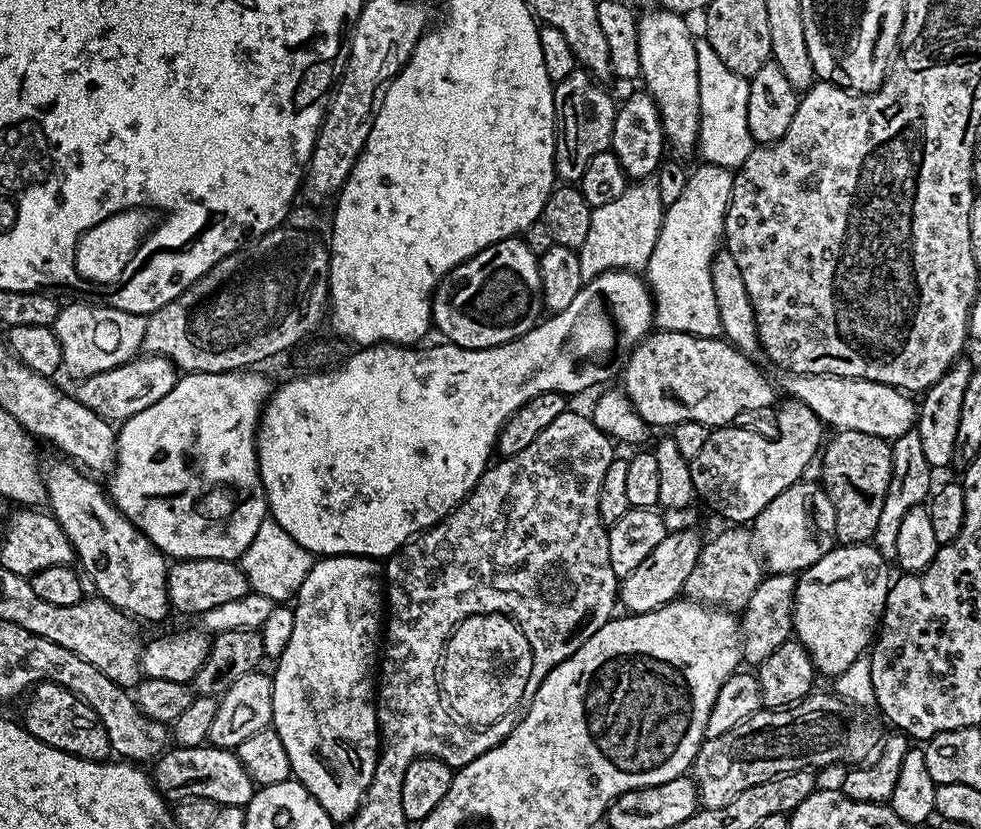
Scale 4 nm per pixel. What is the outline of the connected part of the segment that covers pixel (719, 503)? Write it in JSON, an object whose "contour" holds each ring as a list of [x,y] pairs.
{"contour":[[[784,398],[784,401],[775,409],[776,412],[776,433],[773,436],[763,436],[752,428],[736,428],[740,426],[725,426],[709,431],[702,450],[698,450],[696,457],[691,460],[691,471],[693,478],[693,490],[701,500],[704,499],[714,511],[720,516],[725,516],[736,526],[752,522],[762,510],[765,510],[768,503],[778,497],[787,487],[799,481],[808,463],[817,459],[822,445],[825,443],[826,425],[806,406],[798,400]]]}

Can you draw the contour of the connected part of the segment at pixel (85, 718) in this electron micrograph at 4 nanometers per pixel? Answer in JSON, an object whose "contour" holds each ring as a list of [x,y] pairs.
{"contour":[[[41,682],[27,693],[26,699],[28,699],[28,705],[24,708],[22,723],[27,732],[34,734],[34,738],[83,760],[107,761],[113,755],[110,738],[106,738],[106,726],[102,726],[94,709],[82,698],[75,696],[69,688],[51,682]]]}

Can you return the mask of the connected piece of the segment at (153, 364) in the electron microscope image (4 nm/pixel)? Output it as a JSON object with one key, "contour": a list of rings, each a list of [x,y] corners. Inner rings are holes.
{"contour":[[[146,354],[133,357],[128,362],[108,371],[95,372],[93,375],[83,377],[77,383],[79,384],[77,388],[73,389],[72,395],[88,409],[94,409],[104,420],[120,424],[129,420],[134,414],[138,414],[139,411],[146,410],[147,407],[154,405],[159,399],[164,398],[176,385],[179,377],[180,374],[176,365],[172,364],[169,359],[164,356]]]}

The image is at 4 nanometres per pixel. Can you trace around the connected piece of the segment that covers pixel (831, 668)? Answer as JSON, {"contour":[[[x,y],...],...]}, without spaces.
{"contour":[[[836,546],[833,550],[825,551],[824,556],[820,561],[814,562],[808,569],[799,573],[796,580],[796,597],[792,599],[792,630],[795,639],[804,649],[810,654],[812,664],[815,666],[817,673],[830,676],[830,678],[837,678],[852,664],[855,660],[863,657],[869,651],[870,645],[874,640],[874,629],[879,625],[880,618],[884,614],[884,607],[886,606],[886,598],[888,597],[888,590],[890,587],[890,576],[884,573],[884,564],[880,560],[876,560],[876,556],[872,552],[863,552],[865,549],[860,546]]]}

